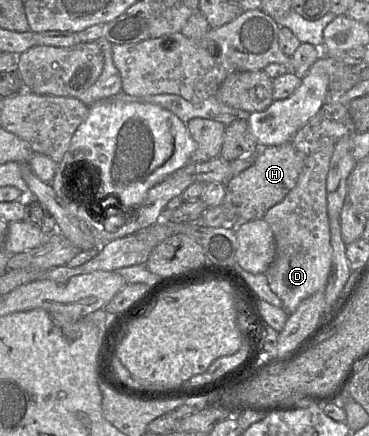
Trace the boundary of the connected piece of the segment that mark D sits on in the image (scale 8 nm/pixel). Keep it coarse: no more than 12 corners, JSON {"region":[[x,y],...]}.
{"region":[[335,144],[307,156],[264,214],[266,270],[293,313],[324,291],[332,247],[326,185]]}

